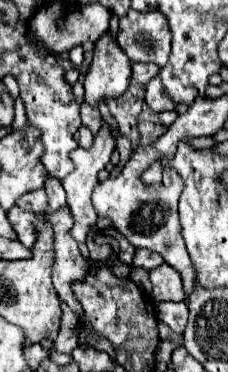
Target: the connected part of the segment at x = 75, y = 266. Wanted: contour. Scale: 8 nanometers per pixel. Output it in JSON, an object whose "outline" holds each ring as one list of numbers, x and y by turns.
{"outline":[[64,206,56,212,48,212,48,222,54,230,54,266,52,266,52,282,58,292,58,296,78,314,80,304,72,294,70,284,76,280,82,280,88,274,88,262,82,258,78,244,70,240,70,208]]}

